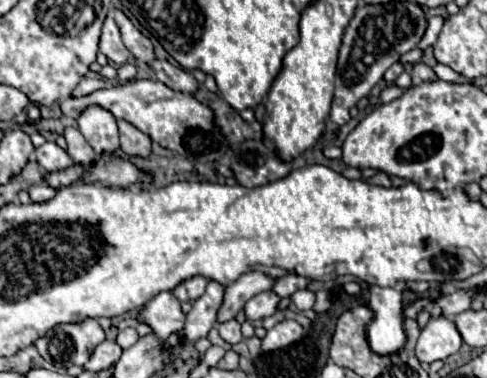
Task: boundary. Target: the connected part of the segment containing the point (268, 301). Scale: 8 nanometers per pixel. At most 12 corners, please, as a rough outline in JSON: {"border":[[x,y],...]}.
{"border":[[259,293],[245,303],[249,321],[265,319],[277,311],[279,297]]}

